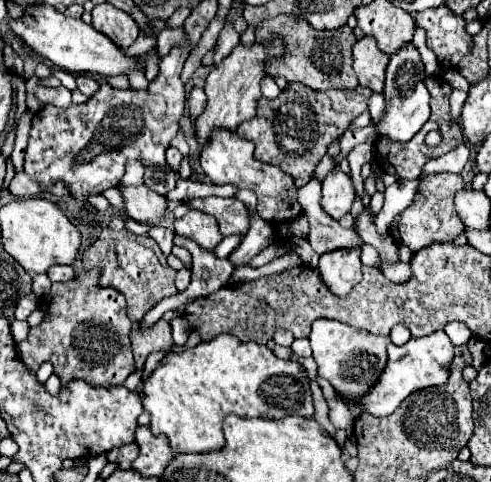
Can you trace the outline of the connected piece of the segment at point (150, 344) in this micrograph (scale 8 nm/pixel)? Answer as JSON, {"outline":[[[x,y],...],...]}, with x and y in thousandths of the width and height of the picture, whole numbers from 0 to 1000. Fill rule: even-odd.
{"outline":[[[326,662],[310,678],[297,678],[297,683],[289,683],[285,674],[273,674],[269,691],[265,691],[265,703],[269,703],[269,732],[273,732],[277,761],[289,766],[297,741],[310,728],[342,724],[350,716],[346,670],[334,666],[334,662]]]}

